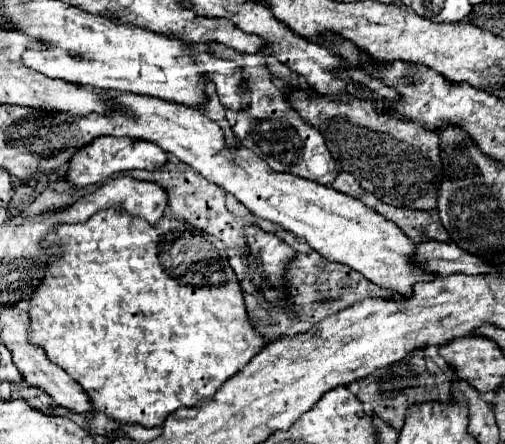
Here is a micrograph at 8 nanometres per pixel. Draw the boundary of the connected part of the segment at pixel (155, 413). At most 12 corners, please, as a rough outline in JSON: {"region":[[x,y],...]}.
{"region":[[111,207],[56,225],[30,343],[160,427],[264,337],[226,247]]}

